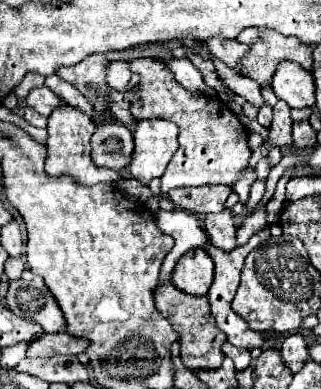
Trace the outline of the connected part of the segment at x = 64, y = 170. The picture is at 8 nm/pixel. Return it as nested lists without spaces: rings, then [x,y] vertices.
[[[65,106],[65,108],[57,108],[51,116],[49,116],[49,126],[47,126],[47,162],[45,162],[45,172],[49,176],[73,176],[77,180],[77,184],[83,186],[93,186],[93,184],[105,183],[117,185],[117,180],[121,180],[121,174],[115,170],[105,170],[95,166],[95,162],[91,160],[89,154],[89,138],[95,132],[95,124],[89,116],[85,116],[83,112],[79,112],[73,106]]]

